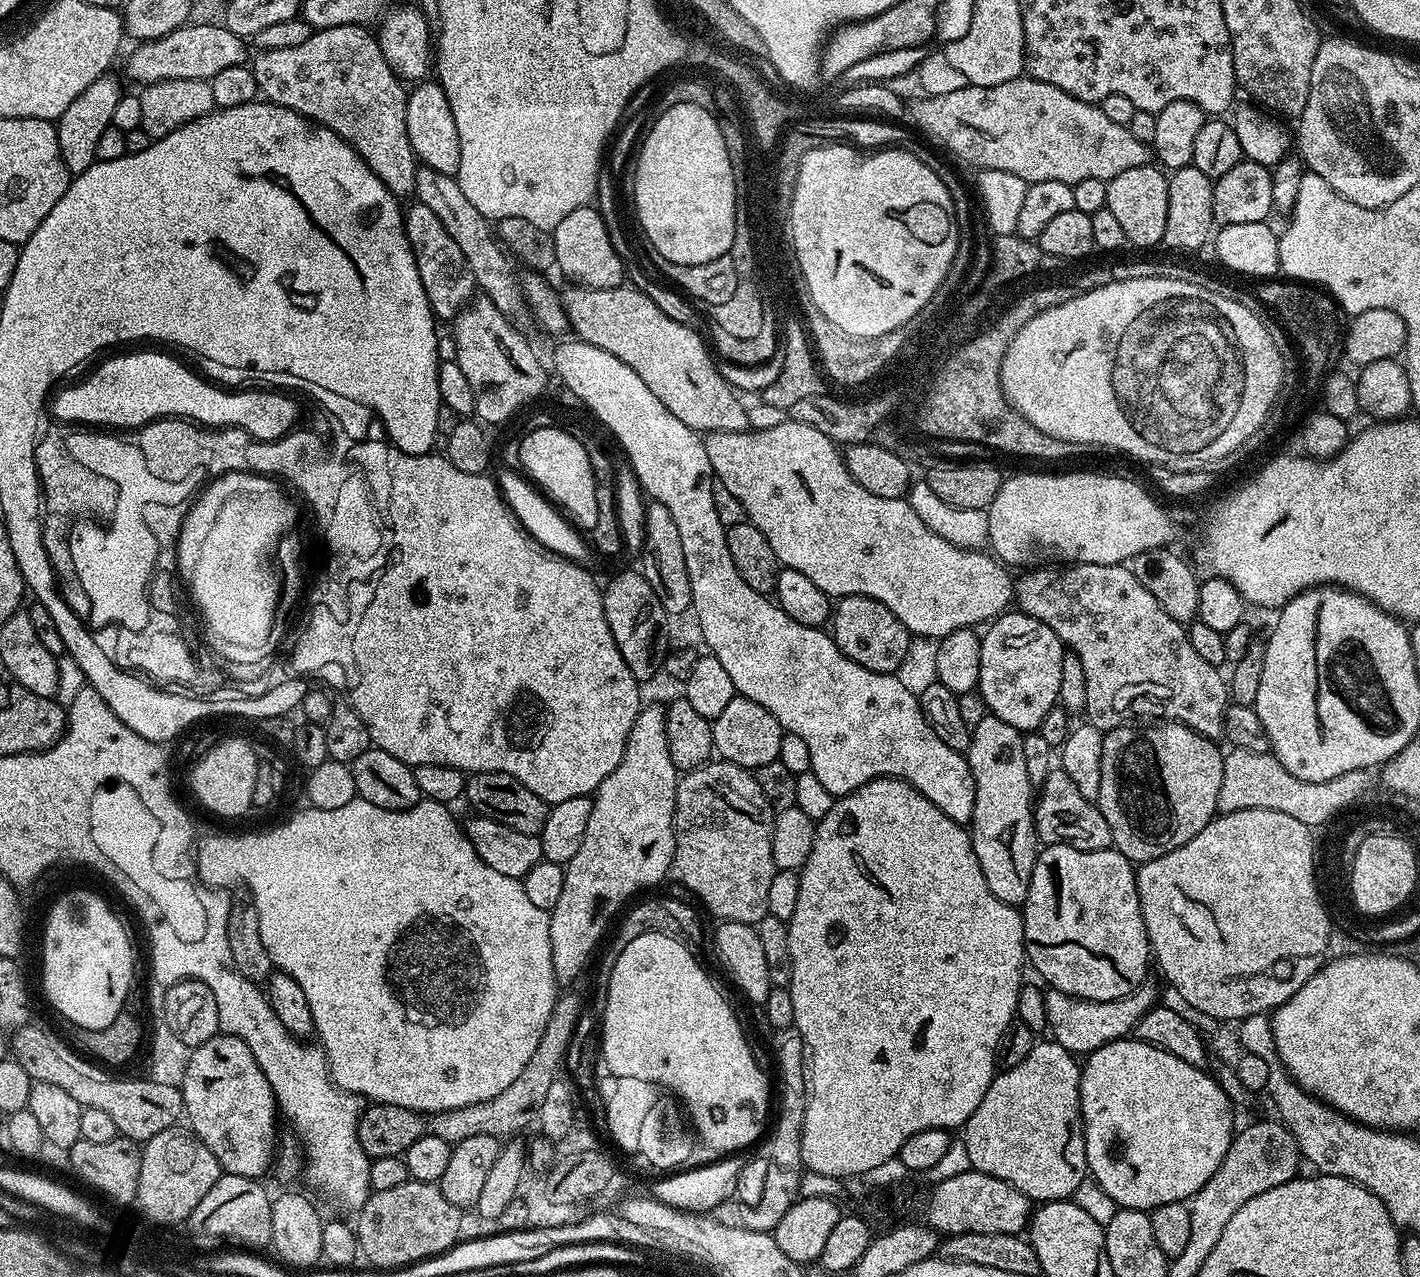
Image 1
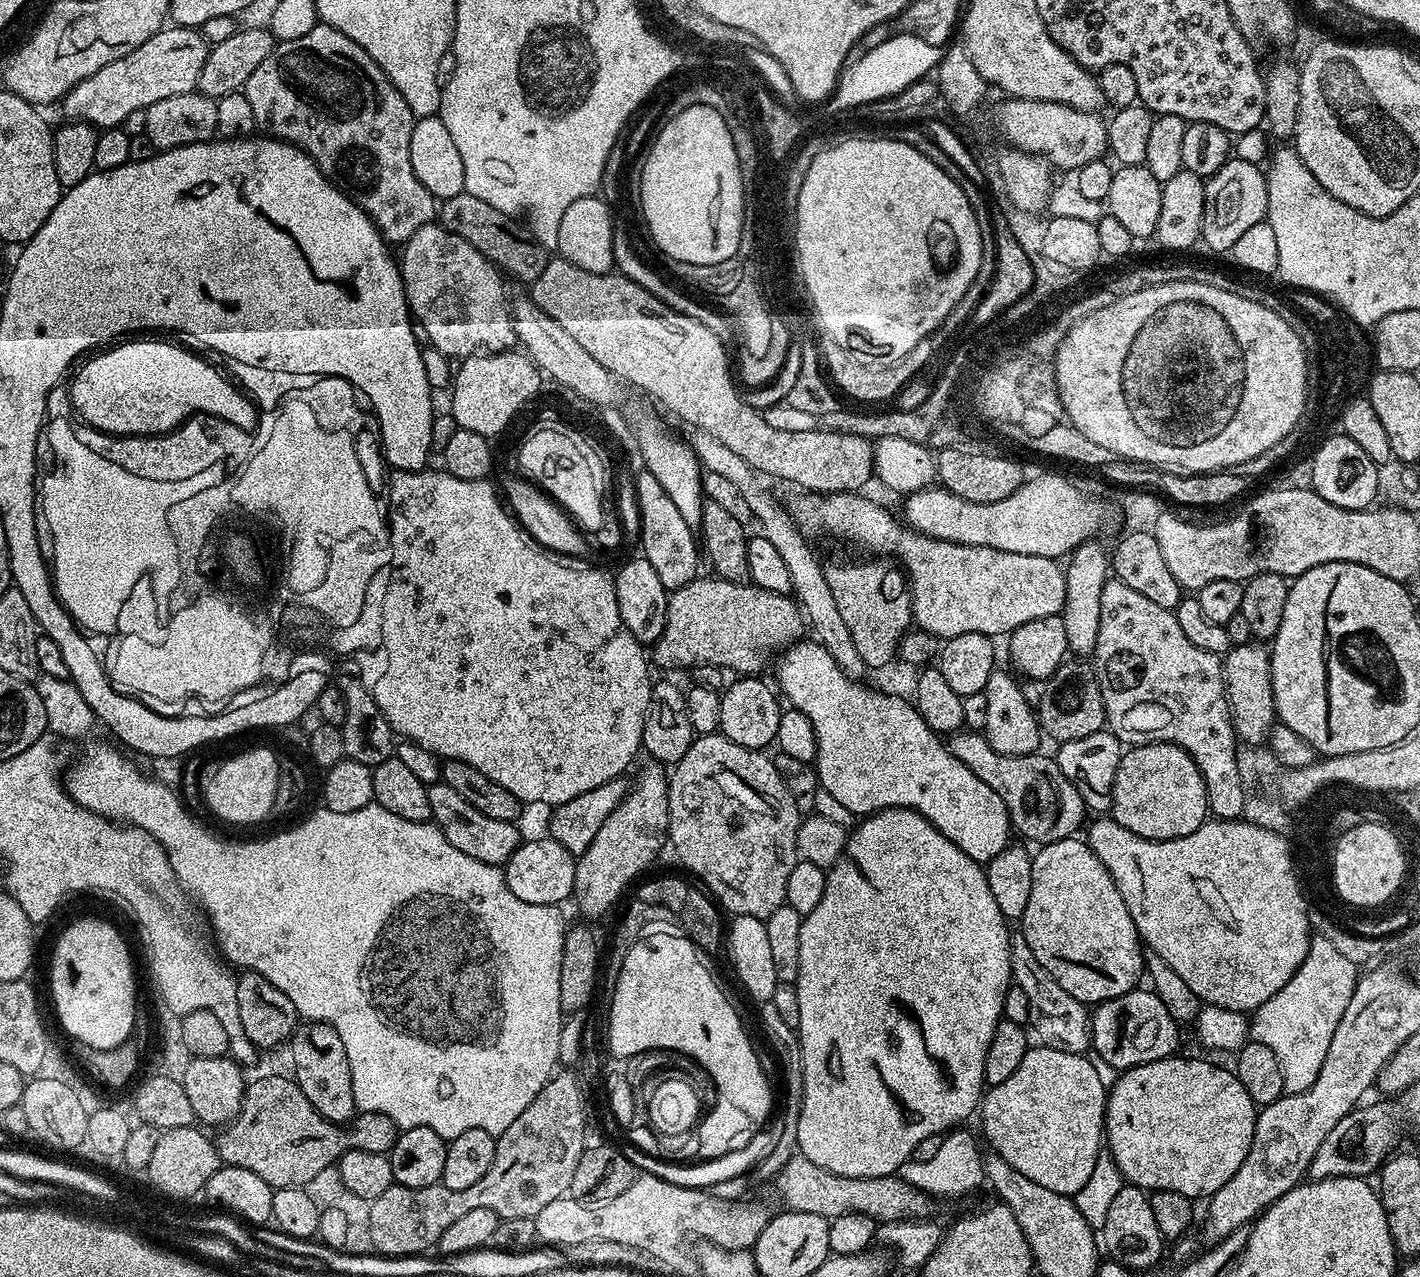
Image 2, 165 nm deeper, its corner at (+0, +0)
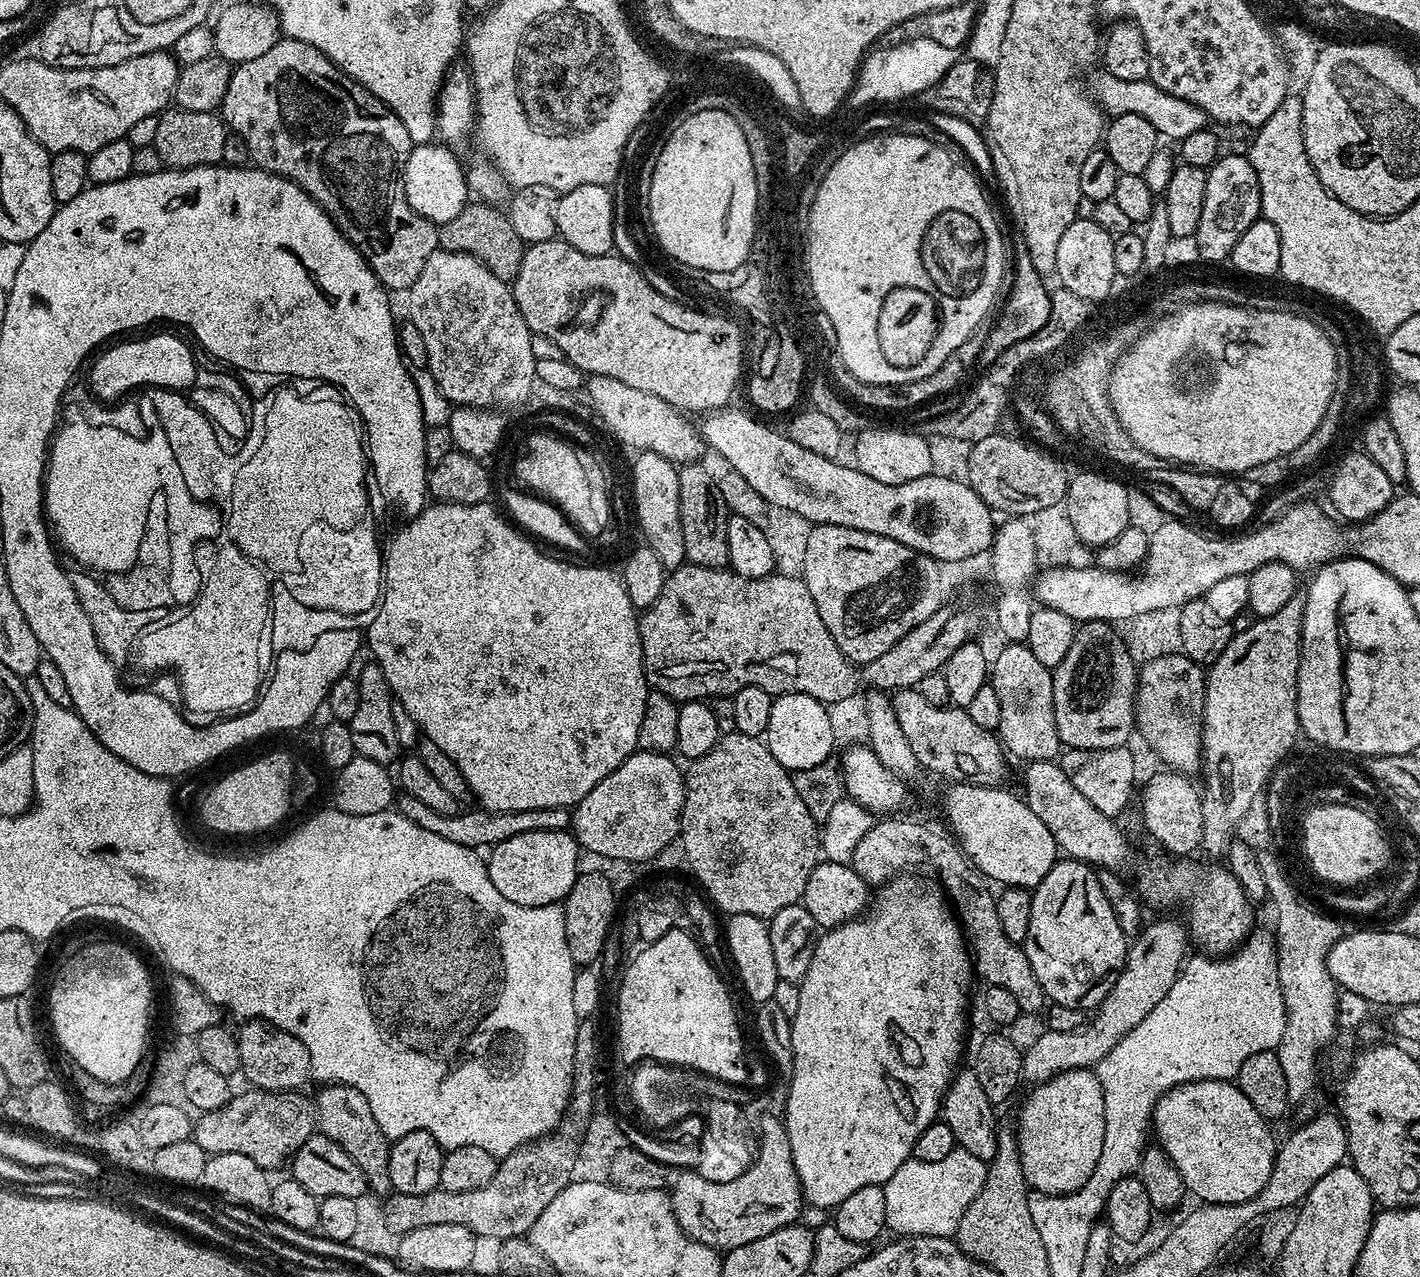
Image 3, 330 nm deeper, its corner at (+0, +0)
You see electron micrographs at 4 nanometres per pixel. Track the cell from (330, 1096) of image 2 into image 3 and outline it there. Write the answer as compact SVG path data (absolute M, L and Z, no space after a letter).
M325 1083L324 1088L317 1096L314 1096L314 1107L316 1110L316 1123L319 1131L326 1138L330 1138L350 1158L354 1158L358 1170L368 1183L368 1192L377 1197L384 1198L393 1191L390 1182L390 1141L382 1134L382 1126L378 1126L378 1121L374 1119L374 1114L370 1110L370 1102L354 1086L345 1084Z

